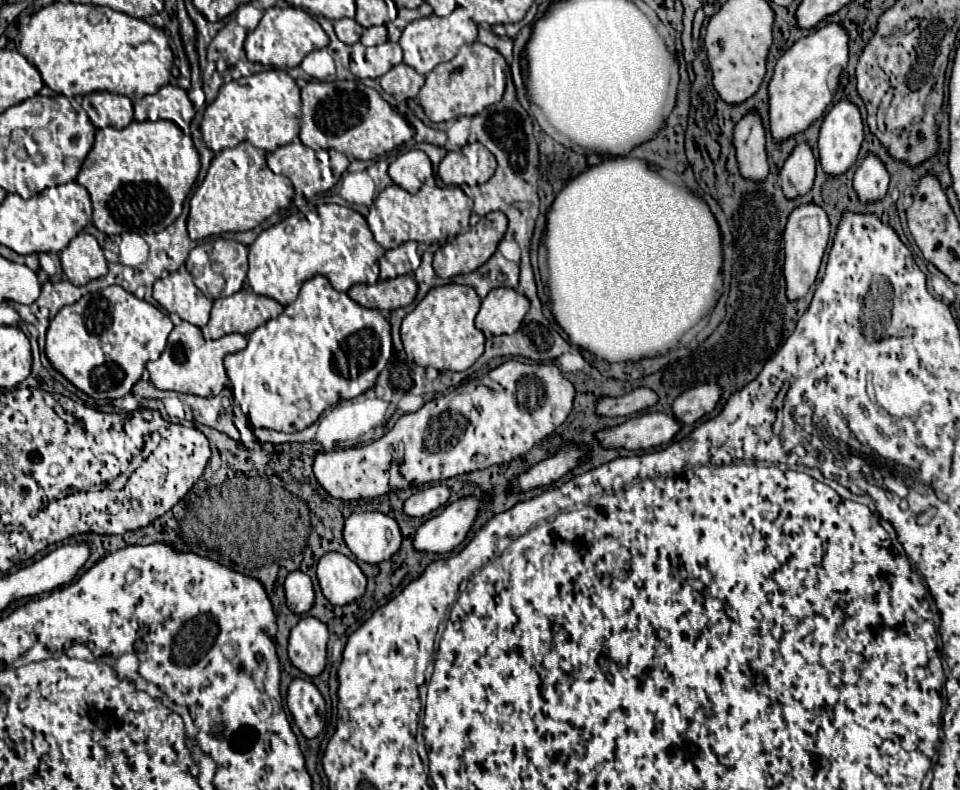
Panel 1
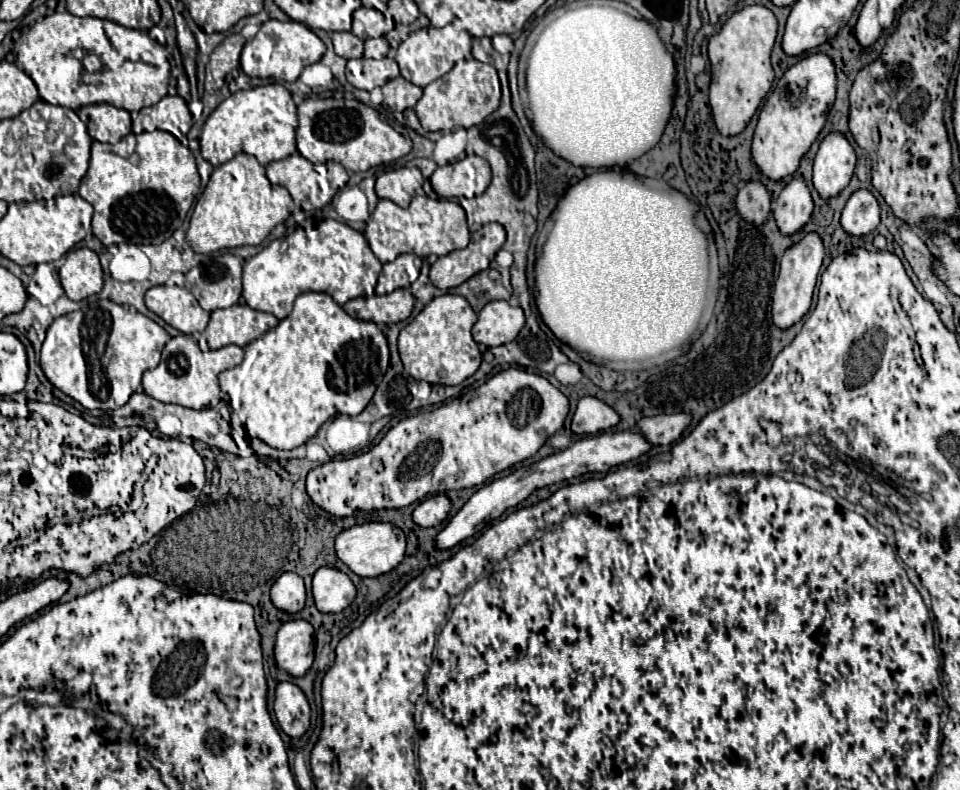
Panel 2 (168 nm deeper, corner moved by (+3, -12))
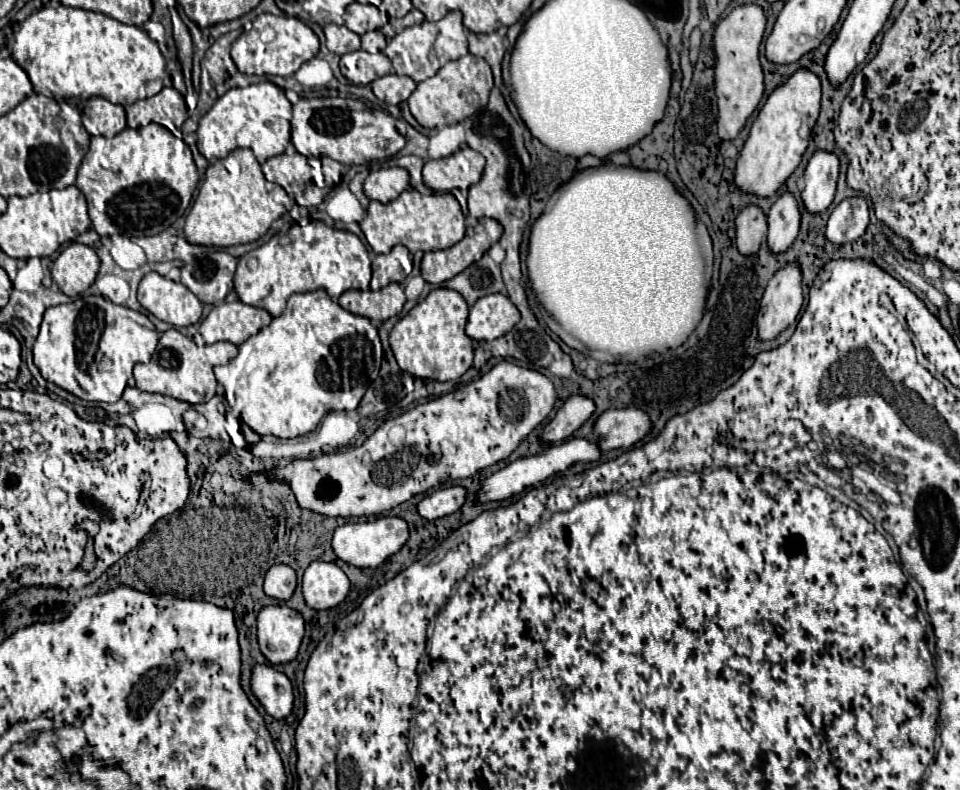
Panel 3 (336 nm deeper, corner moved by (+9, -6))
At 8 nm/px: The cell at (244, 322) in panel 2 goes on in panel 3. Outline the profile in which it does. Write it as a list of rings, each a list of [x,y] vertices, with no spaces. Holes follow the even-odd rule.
[[[220,302],[212,308],[212,312],[202,320],[200,334],[206,344],[214,344],[220,340],[228,340],[240,346],[244,340],[254,336],[260,328],[268,326],[272,316],[262,310],[242,302]]]

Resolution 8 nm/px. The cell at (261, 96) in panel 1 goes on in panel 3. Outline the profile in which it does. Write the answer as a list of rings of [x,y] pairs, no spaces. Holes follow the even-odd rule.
[[[258,82],[246,88],[228,90],[214,106],[200,118],[198,124],[198,150],[208,160],[222,160],[234,148],[250,148],[256,160],[262,164],[272,156],[278,156],[290,144],[292,104],[284,96],[284,90],[272,82]]]

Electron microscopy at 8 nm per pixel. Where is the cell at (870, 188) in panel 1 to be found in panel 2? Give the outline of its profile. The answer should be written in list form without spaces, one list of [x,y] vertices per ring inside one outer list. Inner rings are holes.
[[[856,190],[846,202],[840,218],[842,228],[852,236],[864,236],[880,224],[880,206],[870,190]]]

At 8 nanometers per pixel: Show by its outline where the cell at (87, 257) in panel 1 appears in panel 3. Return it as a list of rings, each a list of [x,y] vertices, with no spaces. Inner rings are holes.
[[[72,242],[52,264],[52,280],[66,296],[78,296],[96,280],[100,258],[94,248]]]

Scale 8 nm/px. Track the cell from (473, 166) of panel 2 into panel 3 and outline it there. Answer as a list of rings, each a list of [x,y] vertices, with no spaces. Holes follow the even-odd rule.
[[[462,146],[448,158],[428,160],[422,170],[424,184],[434,192],[448,192],[454,188],[468,190],[482,178],[484,162],[486,158],[480,152]]]

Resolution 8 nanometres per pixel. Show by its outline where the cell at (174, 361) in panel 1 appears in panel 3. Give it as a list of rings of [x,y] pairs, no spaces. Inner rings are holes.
[[[176,328],[166,330],[152,354],[148,364],[134,366],[134,380],[136,386],[144,392],[158,392],[176,400],[184,400],[188,404],[202,404],[216,396],[216,378],[212,368],[216,364],[228,364],[238,354],[238,348],[232,342],[216,342],[212,346],[196,346],[196,342]]]

